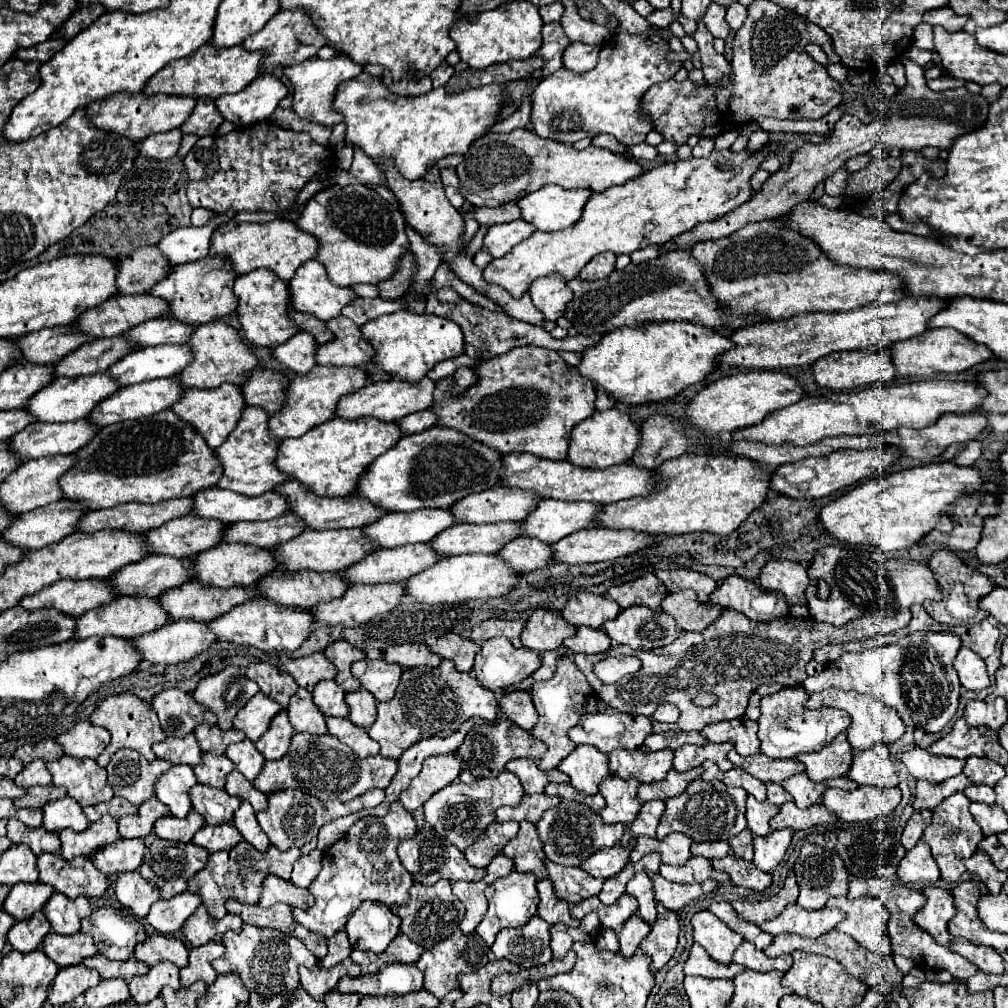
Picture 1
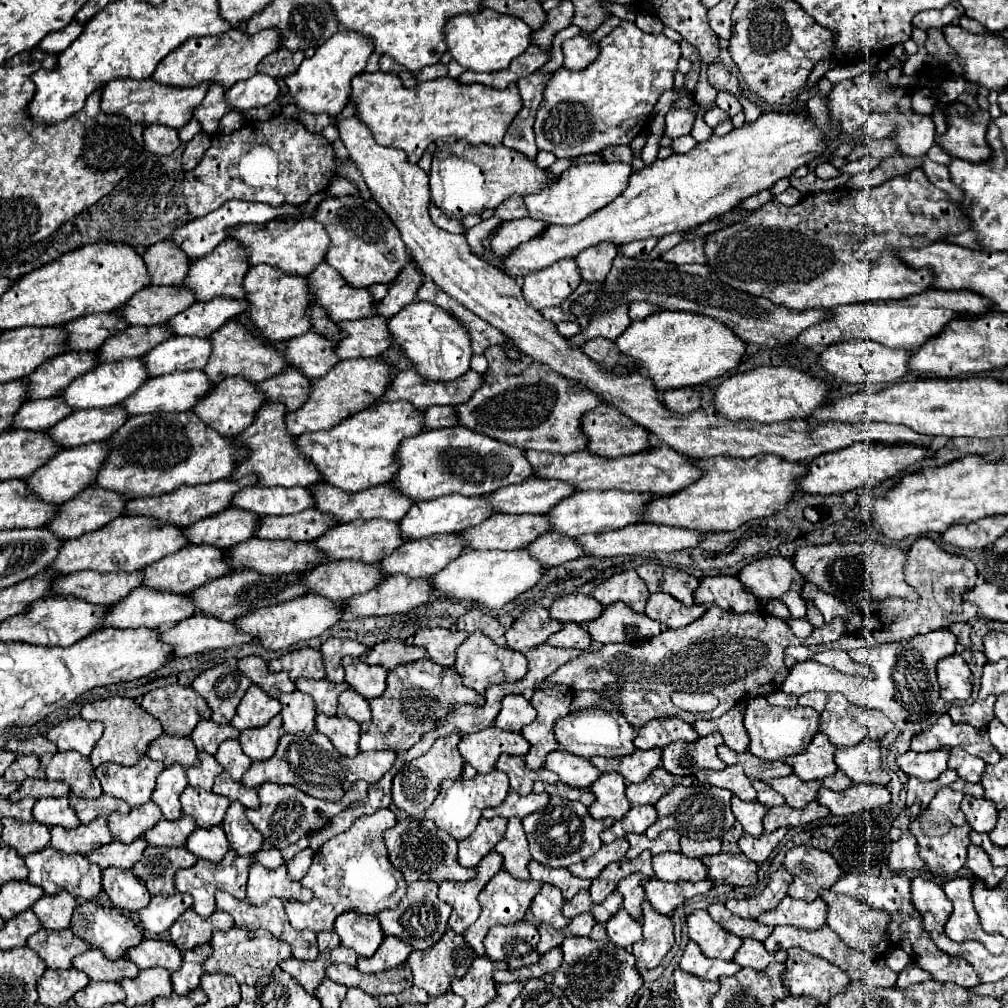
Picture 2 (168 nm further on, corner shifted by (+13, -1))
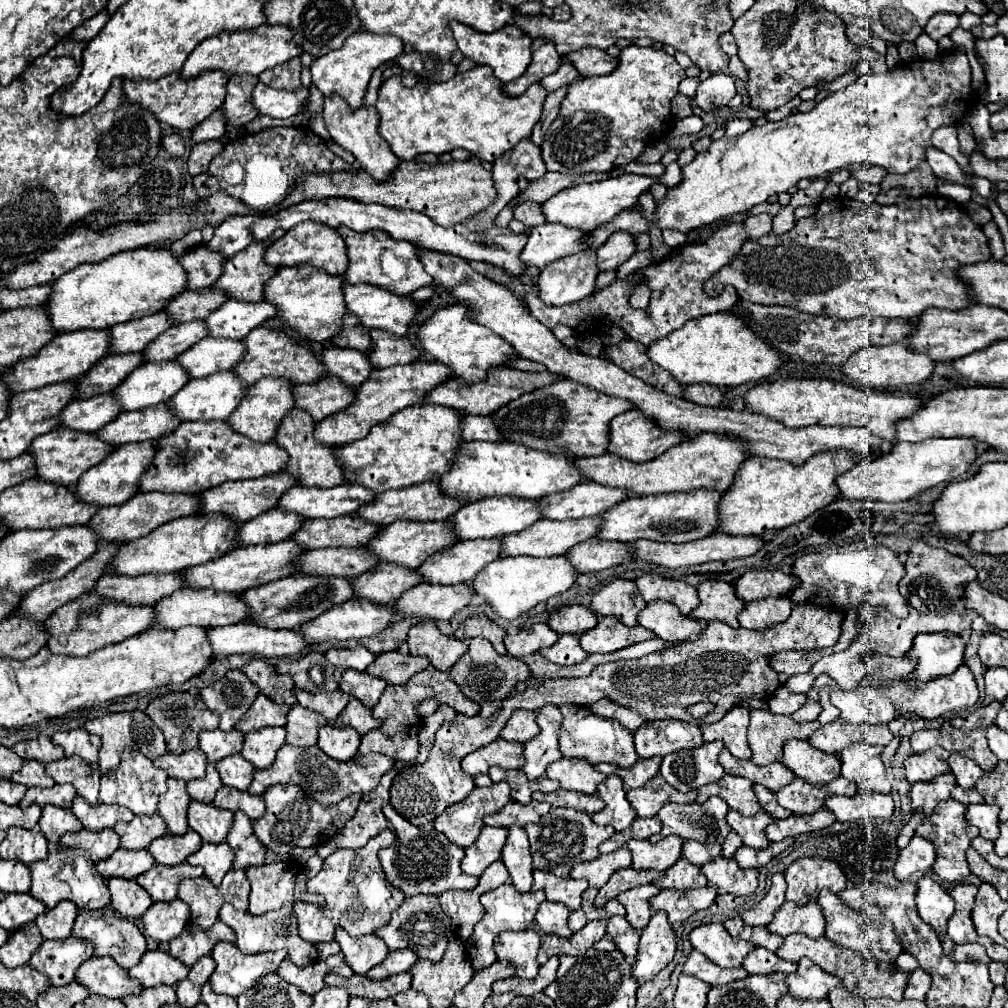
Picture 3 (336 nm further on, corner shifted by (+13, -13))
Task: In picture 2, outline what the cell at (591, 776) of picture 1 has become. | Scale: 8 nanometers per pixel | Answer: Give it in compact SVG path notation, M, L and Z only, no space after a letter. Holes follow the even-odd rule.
M554 750L546 756L544 768L556 772L560 780L572 788L588 788L600 778L600 770L588 758L574 756L564 750Z

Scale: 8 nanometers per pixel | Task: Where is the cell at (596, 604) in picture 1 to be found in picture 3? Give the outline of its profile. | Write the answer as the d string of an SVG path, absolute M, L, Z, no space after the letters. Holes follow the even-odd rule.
M566 606L550 614L548 626L558 634L574 634L592 630L598 624L598 616L588 606Z

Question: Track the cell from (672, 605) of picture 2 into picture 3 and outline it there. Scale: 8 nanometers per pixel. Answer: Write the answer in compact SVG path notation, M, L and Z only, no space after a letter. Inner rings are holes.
M654 600L650 602L640 614L638 614L638 624L652 630L658 638L666 642L682 642L690 640L700 632L700 622L682 616L676 606L672 606L666 600Z

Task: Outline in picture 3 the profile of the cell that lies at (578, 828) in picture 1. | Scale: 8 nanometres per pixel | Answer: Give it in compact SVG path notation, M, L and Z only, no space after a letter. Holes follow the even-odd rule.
M552 808L538 824L526 826L532 864L536 870L548 870L560 878L566 878L574 864L590 862L598 858L598 846L614 834L612 826L598 826L586 812L576 812L572 808Z

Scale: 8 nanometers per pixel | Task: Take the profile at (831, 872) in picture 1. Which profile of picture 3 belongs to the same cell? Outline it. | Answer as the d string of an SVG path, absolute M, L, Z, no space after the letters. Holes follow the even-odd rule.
M800 858L786 870L786 900L802 906L818 898L820 890L832 890L834 894L846 888L846 876L840 866L824 858Z

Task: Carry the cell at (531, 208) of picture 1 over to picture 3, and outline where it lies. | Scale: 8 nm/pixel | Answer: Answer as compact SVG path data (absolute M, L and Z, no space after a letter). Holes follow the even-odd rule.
M672 162L666 166L666 174L654 178L654 176L638 176L638 174L622 174L616 178L608 178L602 182L592 182L592 184L580 184L580 186L572 186L572 188L564 188L562 192L554 194L552 198L548 198L546 202L540 204L546 222L552 224L562 224L568 228L578 228L578 230L594 230L606 222L610 222L620 210L624 208L632 208L638 204L638 196L644 190L650 190L650 186L660 180L666 188L672 188L680 182L680 166L678 162Z

